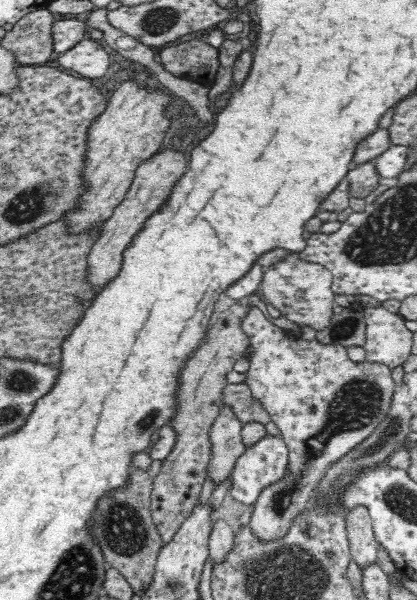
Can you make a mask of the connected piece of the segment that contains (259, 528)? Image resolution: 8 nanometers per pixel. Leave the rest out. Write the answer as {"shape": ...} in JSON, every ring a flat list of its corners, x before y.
{"shape":[[251,307,243,320,242,328,250,342,250,352,247,356,250,368,245,382,251,388,255,399,269,412,270,420,277,425,288,448,284,475,263,488,254,503,250,518,249,524,253,531,265,542,287,534,291,519,306,507,312,490,326,474,326,470,347,451,362,443,388,415,395,382,391,377,391,367,367,359,355,362,351,360,343,345,297,338,291,332,285,332,271,324,257,308]]}

